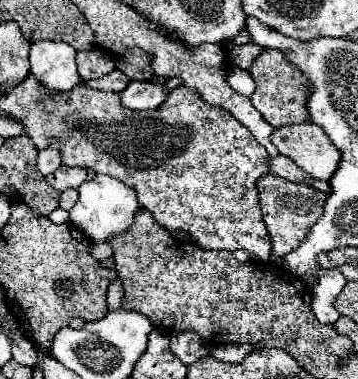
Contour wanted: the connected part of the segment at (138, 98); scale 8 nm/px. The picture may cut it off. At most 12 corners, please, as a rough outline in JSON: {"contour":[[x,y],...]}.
{"contour":[[165,77],[131,81],[121,91],[129,109],[157,109],[171,93]]}

